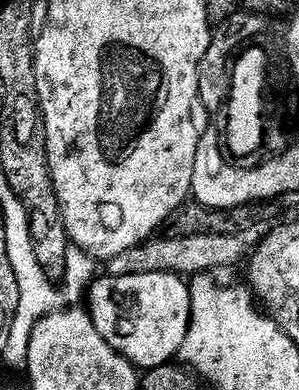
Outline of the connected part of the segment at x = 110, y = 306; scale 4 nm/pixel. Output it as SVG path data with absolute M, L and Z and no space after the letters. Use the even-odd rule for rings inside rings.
M150 271L142 275L97 278L86 295L86 303L92 306L92 323L96 331L117 351L132 363L144 367L145 372L171 364L183 345L192 318L189 284L181 276Z

